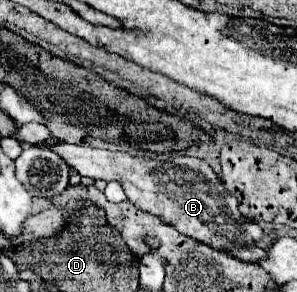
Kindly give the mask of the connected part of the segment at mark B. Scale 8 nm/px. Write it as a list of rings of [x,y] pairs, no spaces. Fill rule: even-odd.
[[[58,142],[58,144],[54,144],[54,146],[50,146],[50,150],[54,150],[70,168],[74,168],[80,176],[88,176],[88,178],[94,178],[94,180],[106,180],[106,182],[110,182],[110,180],[118,180],[118,182],[122,182],[122,186],[124,186],[124,192],[126,192],[126,196],[128,196],[128,200],[134,204],[134,206],[138,206],[140,210],[146,210],[146,212],[152,212],[154,216],[160,216],[162,220],[166,220],[168,224],[172,224],[178,232],[182,232],[182,234],[186,234],[186,236],[190,236],[190,238],[196,238],[196,240],[200,240],[200,242],[204,242],[204,244],[208,244],[208,246],[212,246],[212,248],[218,248],[218,250],[226,250],[226,248],[240,248],[240,246],[244,246],[244,244],[250,244],[250,242],[244,242],[246,238],[254,238],[254,240],[258,240],[258,238],[262,238],[262,228],[258,226],[258,224],[252,224],[252,222],[248,222],[240,212],[238,212],[238,202],[236,202],[236,198],[234,196],[230,196],[228,192],[226,192],[226,188],[224,188],[224,184],[222,184],[222,180],[214,174],[214,170],[204,162],[204,160],[200,160],[200,158],[188,158],[188,156],[176,156],[176,154],[172,154],[172,156],[166,156],[166,158],[134,158],[134,156],[128,156],[128,154],[124,154],[124,152],[110,152],[110,150],[100,150],[100,148],[86,148],[86,146],[76,146],[76,144],[68,144],[68,142]]]

